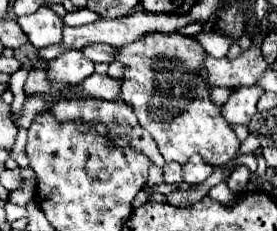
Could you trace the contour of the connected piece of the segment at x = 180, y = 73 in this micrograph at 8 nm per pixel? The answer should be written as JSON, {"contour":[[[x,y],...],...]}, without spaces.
{"contour":[[[150,32],[144,38],[114,48],[116,62],[124,64],[124,76],[122,76],[122,98],[124,102],[134,110],[140,126],[150,132],[154,142],[158,144],[160,154],[166,158],[166,162],[178,162],[184,164],[192,154],[200,154],[204,162],[224,168],[228,162],[232,162],[238,156],[240,140],[236,138],[234,130],[224,122],[220,108],[216,108],[210,100],[210,86],[202,78],[206,52],[192,36],[184,36],[180,32],[162,34],[162,32]]]}

